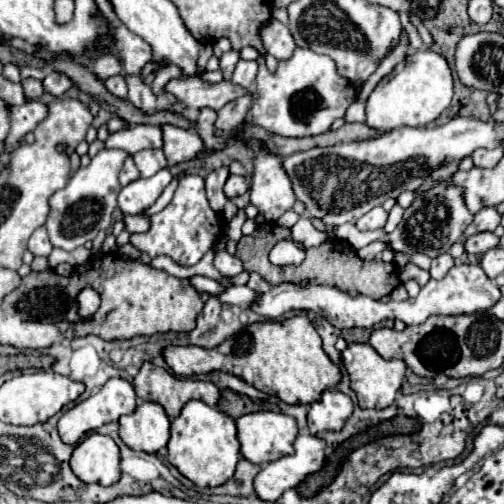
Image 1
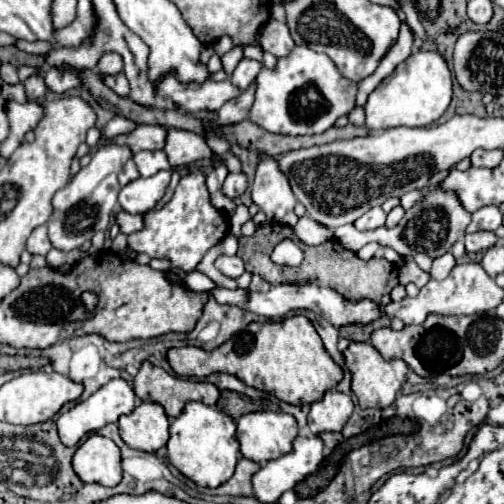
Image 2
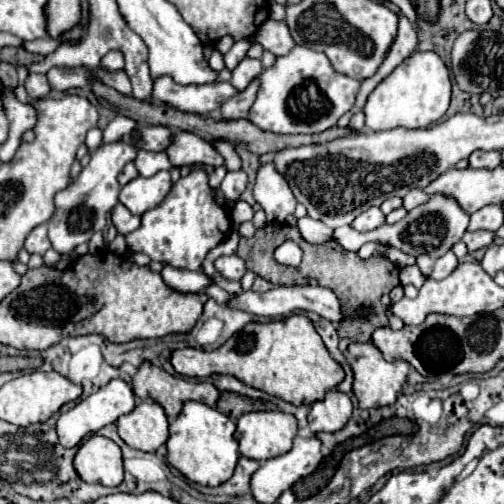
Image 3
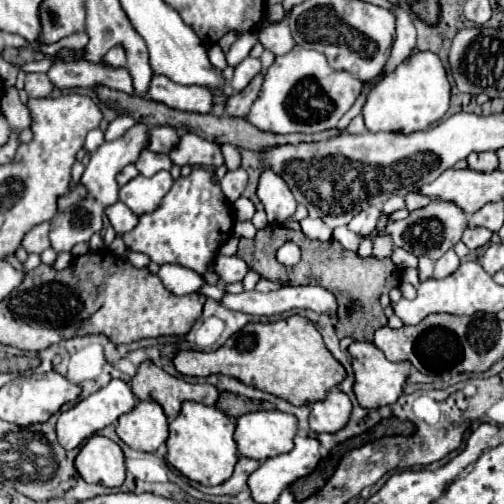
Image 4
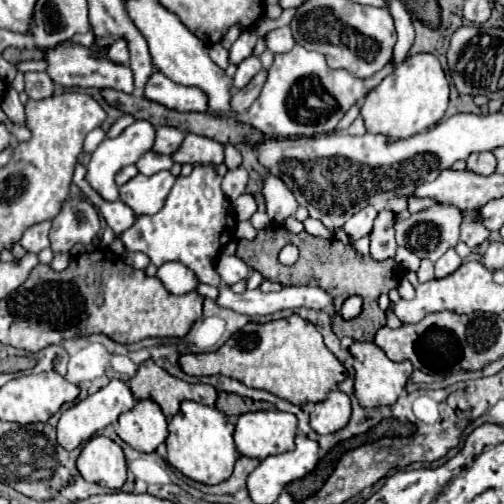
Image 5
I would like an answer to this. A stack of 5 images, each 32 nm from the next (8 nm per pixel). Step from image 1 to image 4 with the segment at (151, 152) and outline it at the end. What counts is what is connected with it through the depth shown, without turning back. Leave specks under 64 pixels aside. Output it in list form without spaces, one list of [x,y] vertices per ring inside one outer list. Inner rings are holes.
[[[142,150],[138,160],[136,160],[136,168],[140,174],[156,174],[160,170],[168,170],[170,168],[170,158],[168,154],[156,154],[156,152],[150,152],[150,150]]]

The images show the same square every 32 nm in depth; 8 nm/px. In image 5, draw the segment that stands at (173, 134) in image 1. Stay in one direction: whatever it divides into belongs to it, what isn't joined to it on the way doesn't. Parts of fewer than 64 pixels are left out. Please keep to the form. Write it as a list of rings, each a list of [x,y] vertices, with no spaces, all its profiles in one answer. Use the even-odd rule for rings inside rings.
[[[186,134],[180,148],[172,154],[176,164],[212,164],[220,166],[224,162],[224,146],[220,142],[208,140],[198,134]]]

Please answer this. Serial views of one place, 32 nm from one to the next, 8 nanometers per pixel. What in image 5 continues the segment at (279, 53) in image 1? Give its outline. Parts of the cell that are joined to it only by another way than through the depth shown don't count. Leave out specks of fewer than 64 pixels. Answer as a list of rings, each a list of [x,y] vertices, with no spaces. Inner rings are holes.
[[[282,26],[282,28],[270,30],[264,40],[266,40],[266,48],[276,52],[276,54],[284,54],[294,46],[292,34],[290,34],[290,26]]]

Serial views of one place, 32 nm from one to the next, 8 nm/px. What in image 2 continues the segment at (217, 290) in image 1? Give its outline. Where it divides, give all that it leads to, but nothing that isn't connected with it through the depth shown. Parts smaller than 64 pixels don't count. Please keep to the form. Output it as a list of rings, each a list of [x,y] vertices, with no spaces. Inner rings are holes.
[[[190,272],[186,278],[178,278],[178,276],[170,274],[170,278],[176,280],[176,282],[184,282],[184,284],[186,284],[188,288],[192,288],[194,292],[212,292],[214,288],[218,288],[208,276],[204,276],[204,274],[200,274],[200,272]]]

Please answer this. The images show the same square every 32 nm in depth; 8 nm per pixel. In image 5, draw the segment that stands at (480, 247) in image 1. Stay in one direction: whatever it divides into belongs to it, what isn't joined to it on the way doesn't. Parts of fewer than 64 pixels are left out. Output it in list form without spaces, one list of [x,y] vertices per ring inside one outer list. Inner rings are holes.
[[[464,222],[462,224],[462,234],[460,234],[460,240],[468,246],[468,248],[476,248],[480,246],[482,242],[486,242],[490,236],[488,228],[484,228],[482,224],[476,224],[476,222]]]

